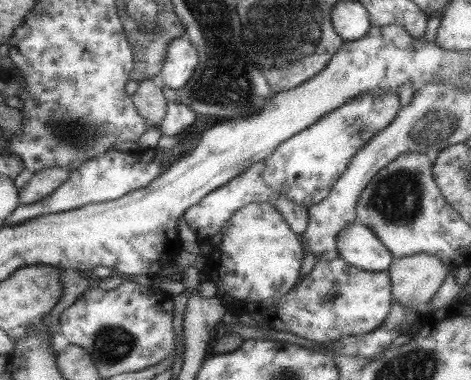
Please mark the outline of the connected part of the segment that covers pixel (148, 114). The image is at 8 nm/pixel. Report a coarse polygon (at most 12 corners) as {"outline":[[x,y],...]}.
{"outline":[[141,80],[130,96],[147,127],[166,110],[157,80]]}

